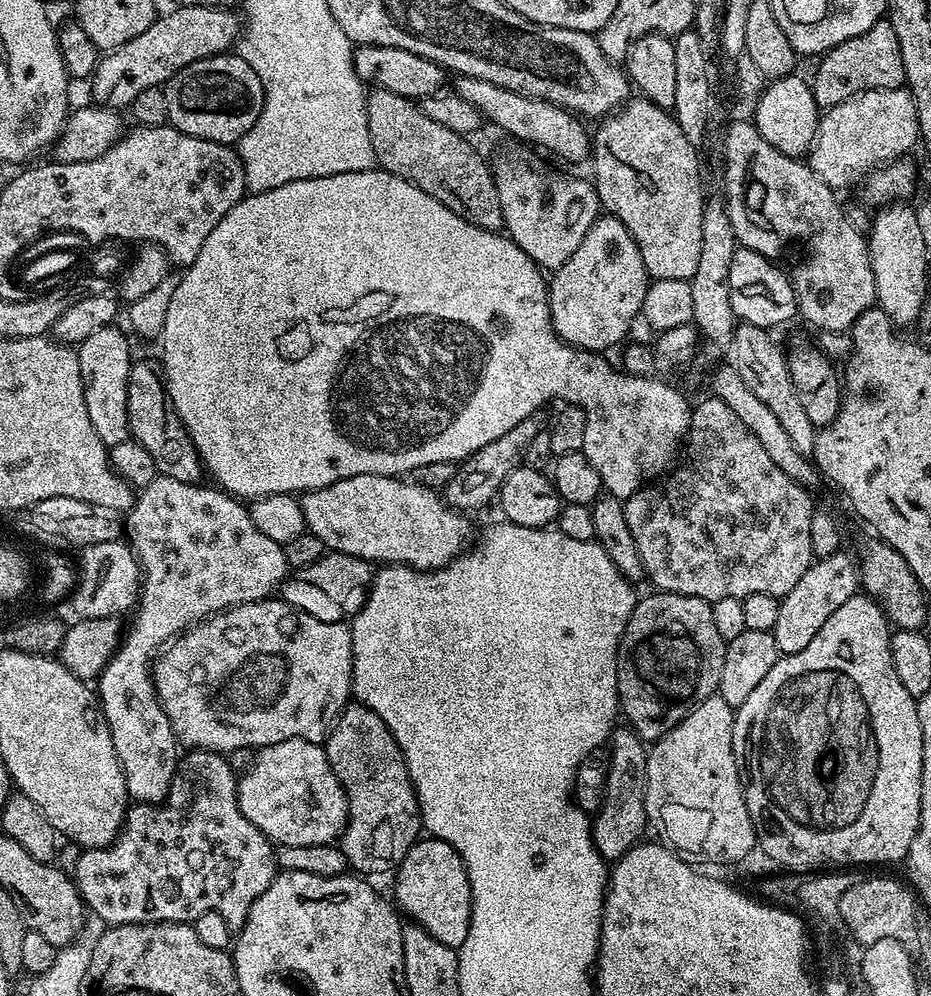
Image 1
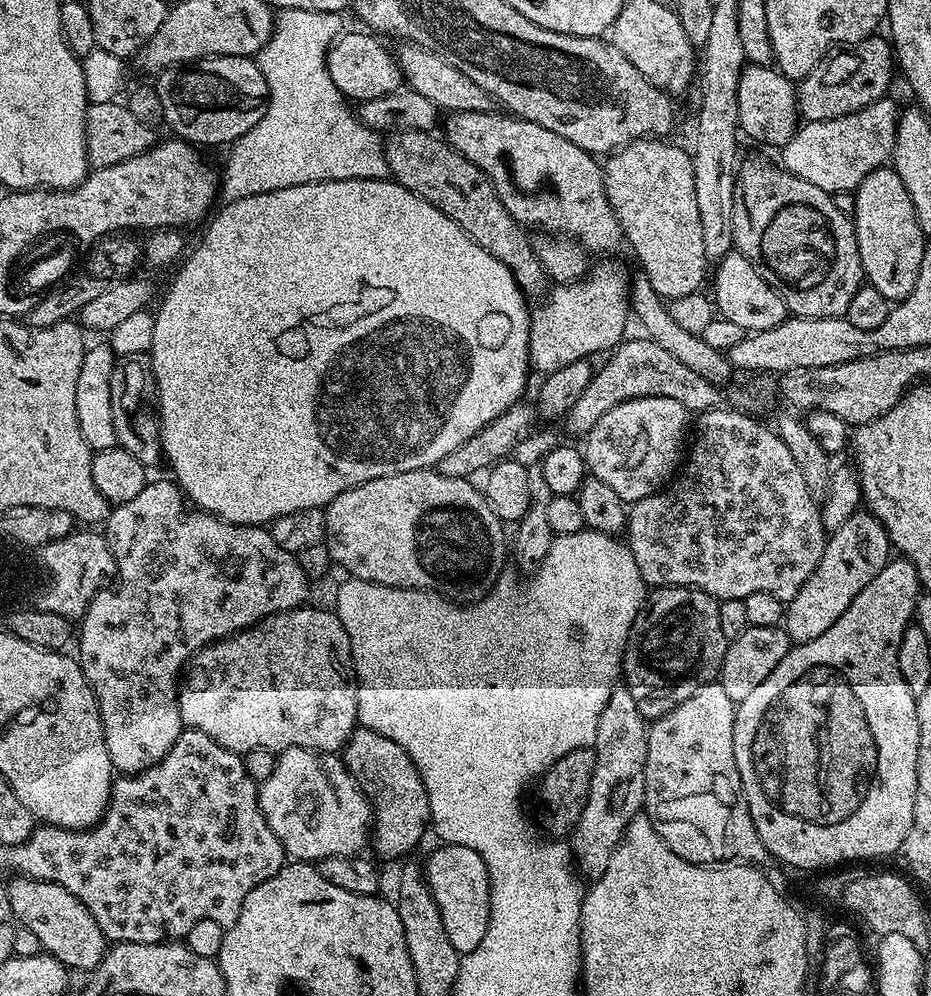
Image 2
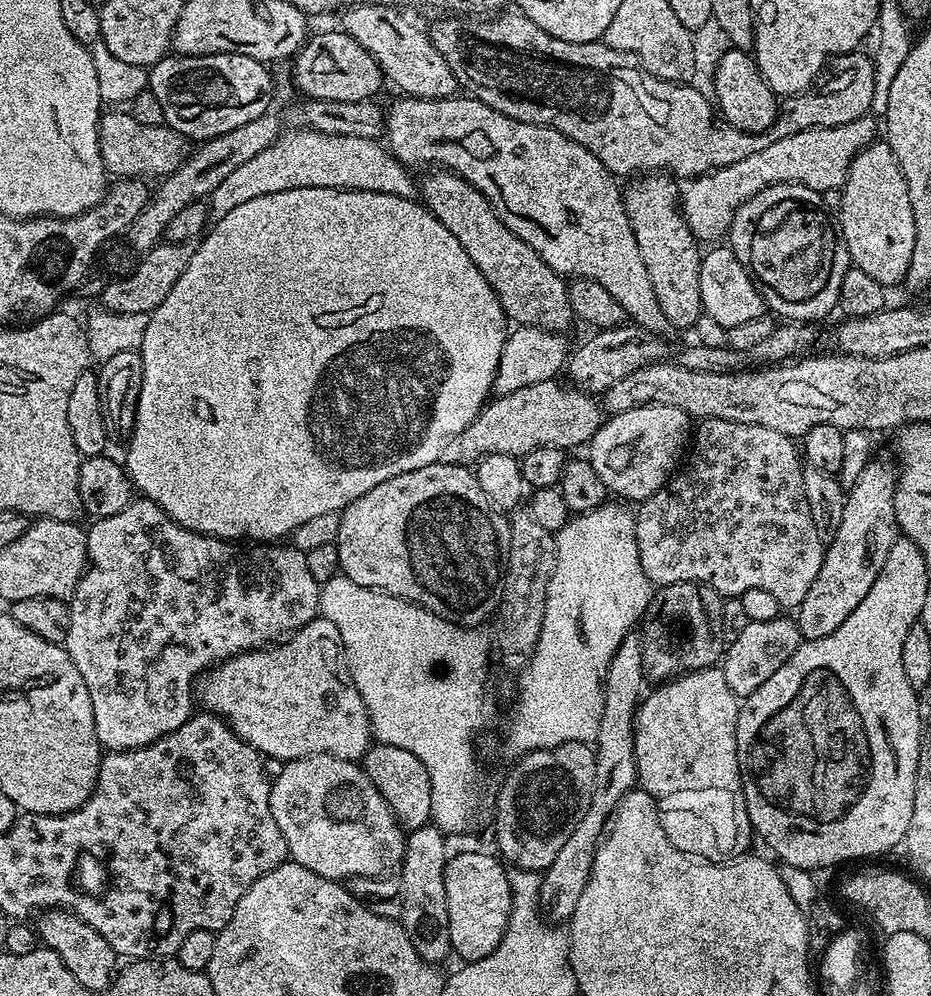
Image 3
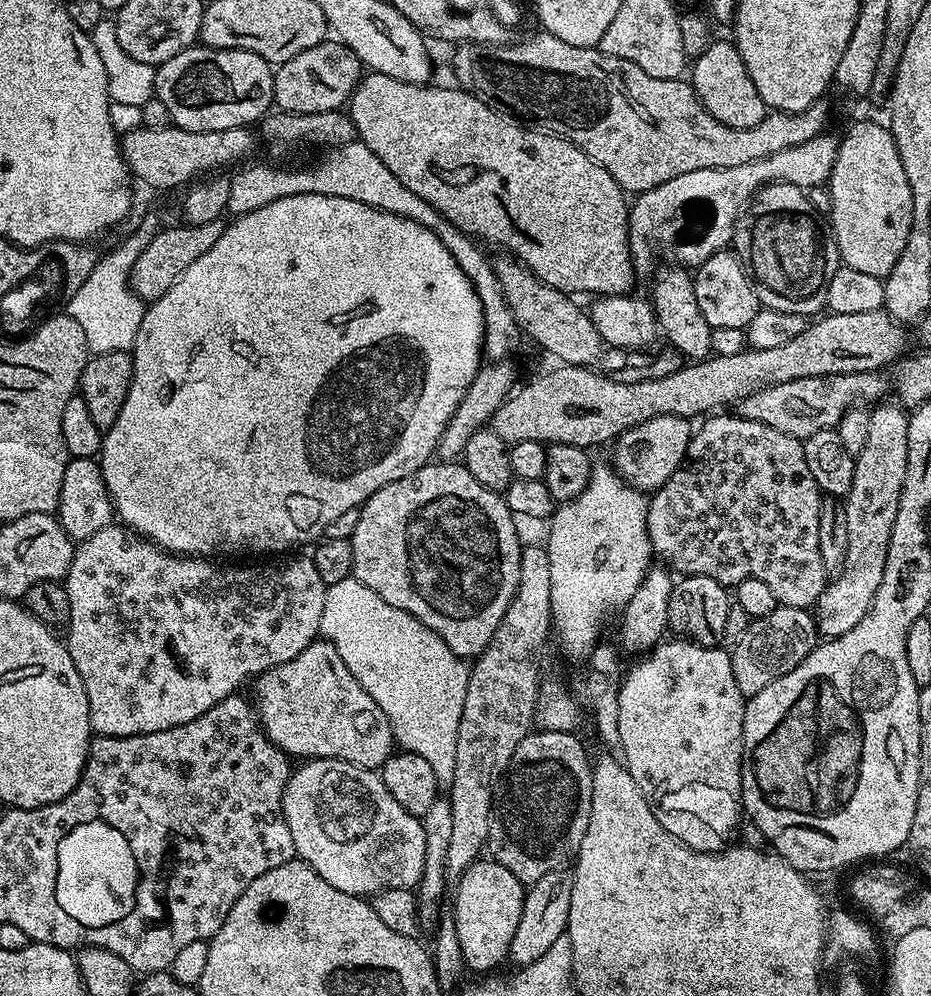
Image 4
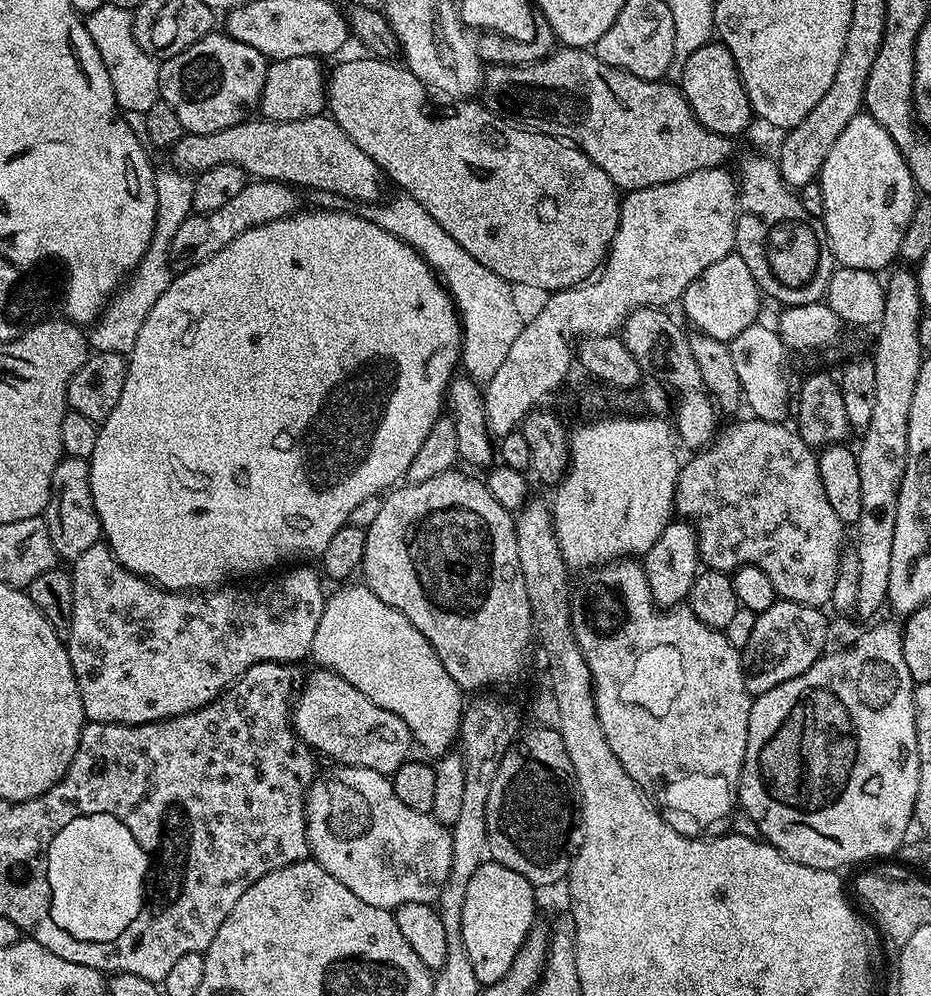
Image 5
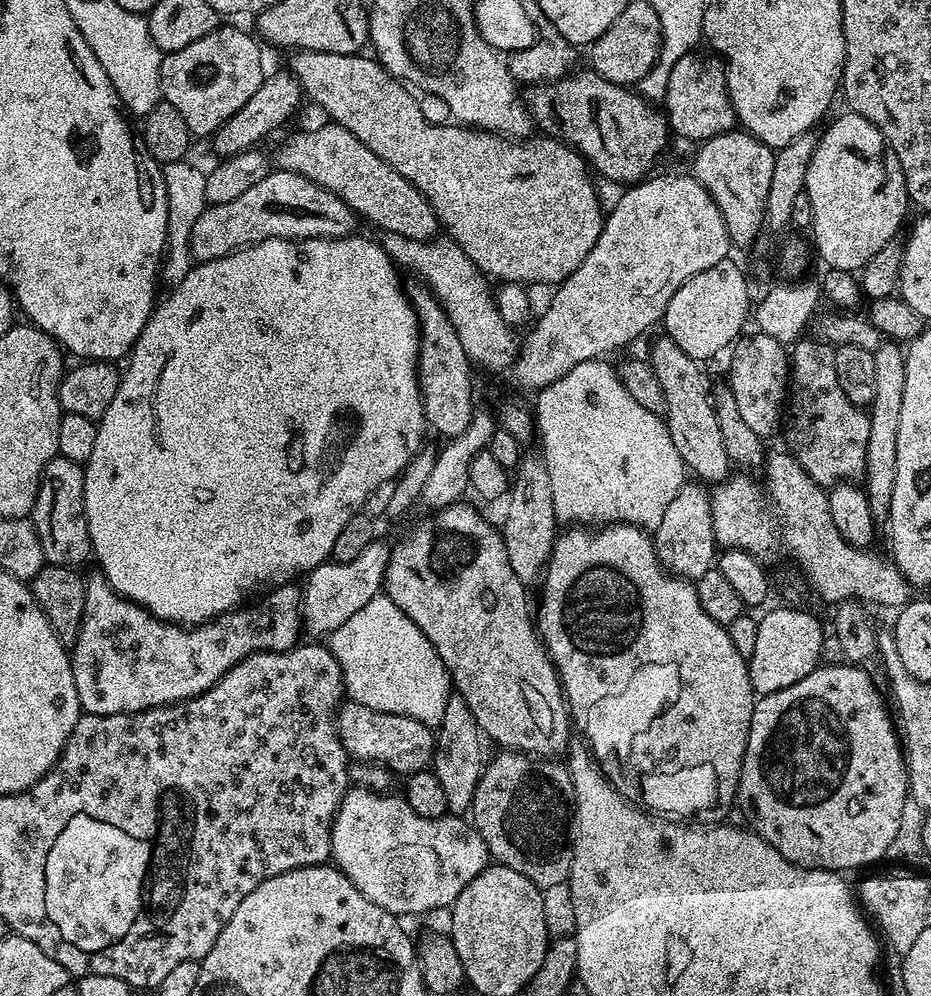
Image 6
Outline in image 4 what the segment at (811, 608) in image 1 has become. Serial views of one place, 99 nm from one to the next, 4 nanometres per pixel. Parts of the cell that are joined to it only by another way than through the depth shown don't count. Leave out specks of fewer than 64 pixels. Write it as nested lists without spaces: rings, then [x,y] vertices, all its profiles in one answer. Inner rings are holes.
[[[877,403],[871,409],[870,435],[866,438],[866,446],[855,453],[854,482],[842,500],[846,530],[850,530],[846,562],[842,570],[824,585],[814,605],[816,631],[824,638],[841,636],[846,634],[846,630],[854,630],[854,626],[862,622],[866,610],[870,610],[870,602],[874,602],[874,594],[878,594],[878,586],[882,586],[890,534],[894,530],[894,518],[898,518],[898,502],[906,482],[908,461],[909,413],[899,403],[888,403]]]

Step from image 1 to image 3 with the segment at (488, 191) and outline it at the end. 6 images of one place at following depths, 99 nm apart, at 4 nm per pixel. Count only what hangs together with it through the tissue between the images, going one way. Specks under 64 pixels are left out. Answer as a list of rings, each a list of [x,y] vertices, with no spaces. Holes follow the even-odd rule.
[[[440,170],[437,173],[437,176],[419,181],[419,199],[432,211],[434,218],[438,218],[438,222],[462,242],[462,250],[470,254],[470,262],[474,262],[486,282],[490,282],[505,317],[516,326],[529,324],[551,332],[567,333],[574,321],[574,313],[565,277],[550,270],[538,253],[530,250],[514,230],[504,225],[492,203],[474,185],[456,172]]]

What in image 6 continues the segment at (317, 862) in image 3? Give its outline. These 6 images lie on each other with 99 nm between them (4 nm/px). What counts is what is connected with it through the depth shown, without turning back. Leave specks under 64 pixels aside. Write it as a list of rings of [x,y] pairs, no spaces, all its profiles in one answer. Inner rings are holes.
[[[349,787],[342,798],[332,823],[332,855],[335,867],[358,886],[370,902],[378,902],[382,910],[396,913],[397,917],[412,916],[415,912],[447,909],[456,903],[458,894],[490,863],[488,847],[467,819],[456,814],[442,818],[422,818],[414,814],[403,795],[374,792],[368,788]]]

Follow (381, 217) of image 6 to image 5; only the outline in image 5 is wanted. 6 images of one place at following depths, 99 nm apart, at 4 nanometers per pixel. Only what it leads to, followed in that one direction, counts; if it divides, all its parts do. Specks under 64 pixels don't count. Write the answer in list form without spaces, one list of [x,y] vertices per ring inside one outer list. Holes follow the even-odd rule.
[[[331,115],[290,122],[252,119],[245,118],[234,126],[226,126],[226,130],[214,130],[214,134],[185,134],[170,149],[171,163],[189,174],[205,172],[210,166],[234,164],[257,180],[278,180],[301,189],[317,188],[348,200],[376,202],[381,199],[380,167],[336,125]]]

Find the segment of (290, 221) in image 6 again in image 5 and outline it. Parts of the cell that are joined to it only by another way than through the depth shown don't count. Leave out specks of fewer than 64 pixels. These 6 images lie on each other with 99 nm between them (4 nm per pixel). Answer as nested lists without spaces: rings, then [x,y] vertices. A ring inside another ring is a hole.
[[[253,179],[241,192],[226,206],[213,212],[198,212],[185,218],[185,221],[174,234],[171,255],[175,263],[180,266],[191,266],[201,264],[206,258],[218,254],[238,234],[250,230],[254,226],[262,226],[266,222],[272,222],[283,216],[291,216],[297,211],[296,205],[297,189],[290,184],[283,184],[278,180]]]

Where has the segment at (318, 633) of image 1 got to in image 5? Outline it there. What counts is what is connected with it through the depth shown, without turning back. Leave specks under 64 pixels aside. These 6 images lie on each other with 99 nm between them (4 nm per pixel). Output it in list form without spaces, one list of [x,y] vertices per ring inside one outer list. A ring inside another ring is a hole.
[[[316,670],[301,694],[299,691],[298,697],[291,705],[290,715],[301,740],[307,742],[313,752],[321,757],[329,756],[330,759],[336,760],[332,762],[340,766],[365,768],[391,777],[392,773],[398,770],[398,766],[405,764],[413,755],[412,731],[408,729],[406,722],[402,722],[398,714],[390,714],[390,710],[382,710],[382,706],[370,702],[370,698],[366,698],[362,690],[354,690],[354,686],[350,686],[350,682],[346,682],[337,672]]]

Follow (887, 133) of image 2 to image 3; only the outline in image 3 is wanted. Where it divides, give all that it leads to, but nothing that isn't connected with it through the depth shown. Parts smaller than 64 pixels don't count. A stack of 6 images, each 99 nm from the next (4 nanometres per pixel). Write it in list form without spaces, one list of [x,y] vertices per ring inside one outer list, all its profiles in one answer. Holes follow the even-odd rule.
[[[867,115],[842,126],[811,128],[802,130],[802,134],[790,134],[790,138],[778,138],[766,150],[757,150],[742,158],[742,162],[734,162],[734,166],[714,168],[703,176],[689,179],[682,188],[684,220],[697,241],[716,242],[731,228],[736,211],[770,184],[801,184],[819,193],[843,188],[852,159],[877,136],[877,121]]]

